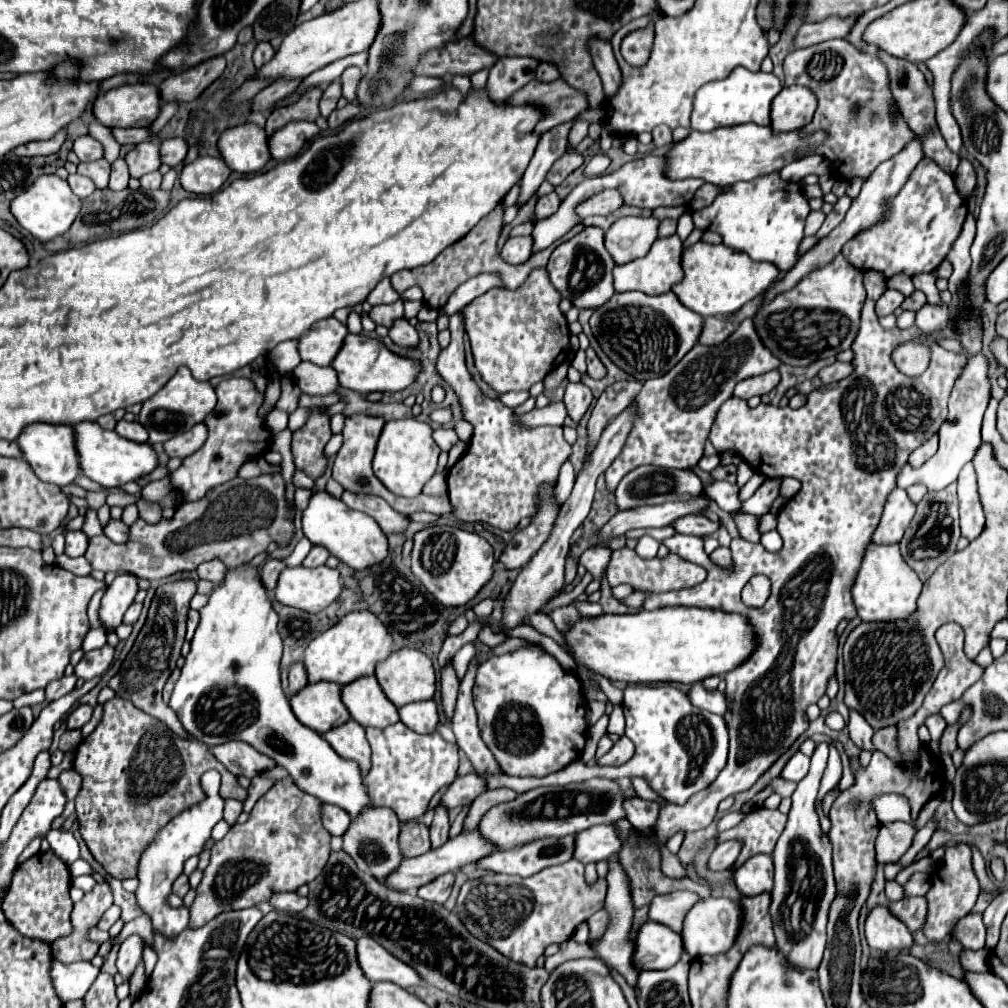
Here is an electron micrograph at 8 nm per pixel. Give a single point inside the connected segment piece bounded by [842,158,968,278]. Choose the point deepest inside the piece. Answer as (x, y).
(925, 219)

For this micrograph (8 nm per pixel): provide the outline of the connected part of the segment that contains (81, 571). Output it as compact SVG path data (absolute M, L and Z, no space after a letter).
M62 554L62 556L56 558L56 564L62 566L62 568L66 568L66 570L70 570L70 572L74 572L74 574L78 574L78 576L86 576L86 574L92 572L92 568L90 568L90 564L86 562L84 556L70 558L70 556Z

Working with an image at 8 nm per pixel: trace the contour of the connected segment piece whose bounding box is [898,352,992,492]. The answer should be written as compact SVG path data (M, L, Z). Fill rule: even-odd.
M984 352L968 356L968 362L962 368L962 374L958 376L958 380L956 380L956 384L952 388L952 394L950 394L948 418L938 430L938 438L940 438L938 452L922 468L904 466L902 472L898 474L898 488L906 490L912 484L924 484L928 492L940 492L942 488L956 482L958 472L962 470L962 466L966 462L970 462L974 458L974 452L980 446L982 416L986 412L986 404L992 398L992 384L990 384L988 368L990 368L990 362L984 356Z

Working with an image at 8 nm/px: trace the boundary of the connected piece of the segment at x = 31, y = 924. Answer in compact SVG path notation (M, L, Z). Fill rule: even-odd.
M54 850L38 852L24 860L12 878L12 886L4 898L2 910L6 920L22 934L32 936L44 942L54 942L60 936L70 934L70 912L72 912L72 898L70 898L70 870Z

